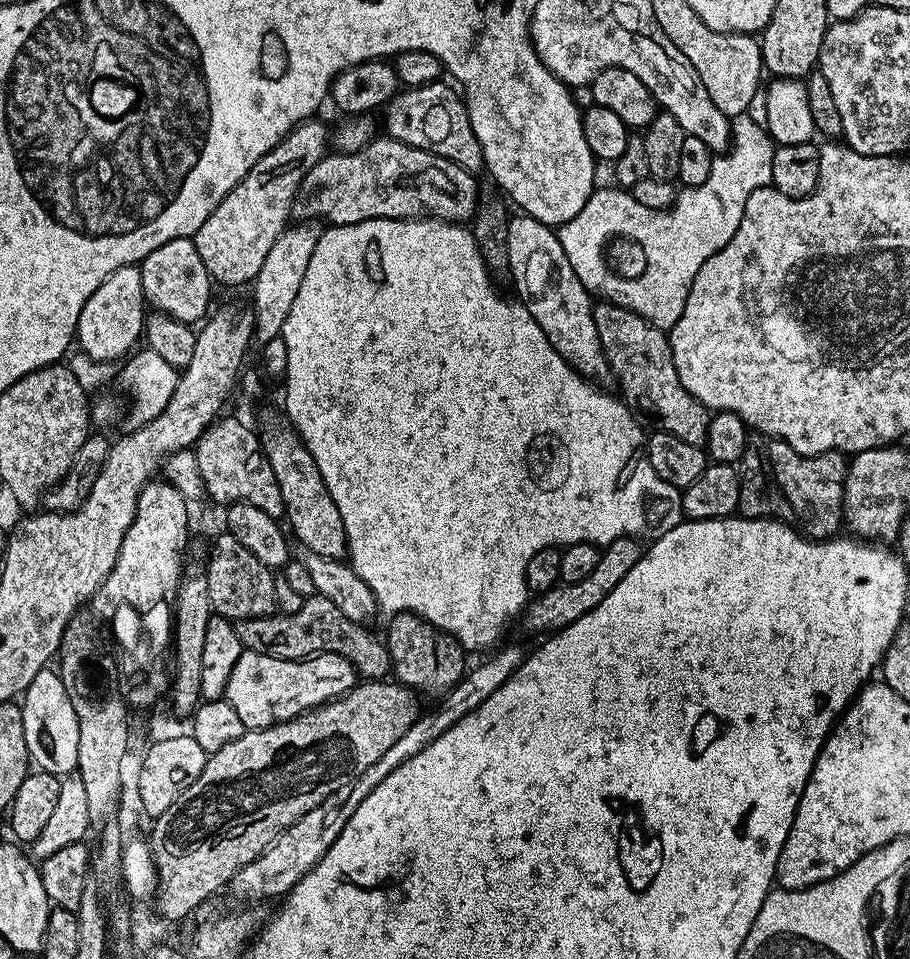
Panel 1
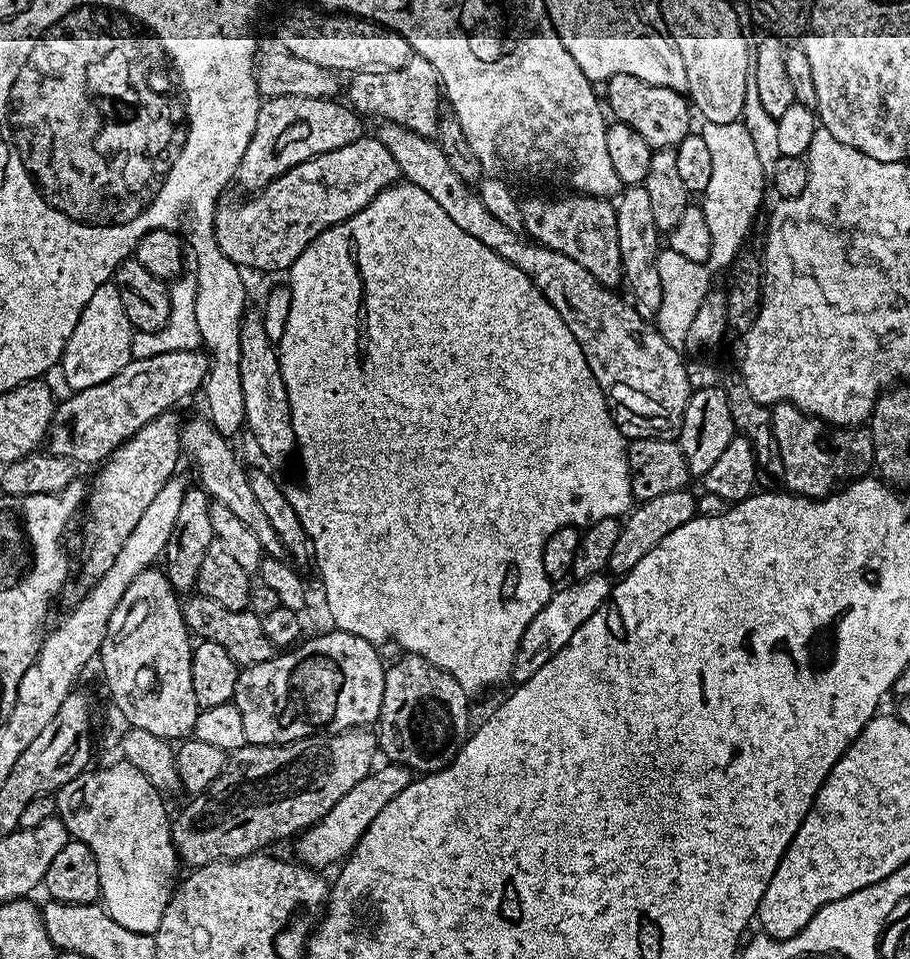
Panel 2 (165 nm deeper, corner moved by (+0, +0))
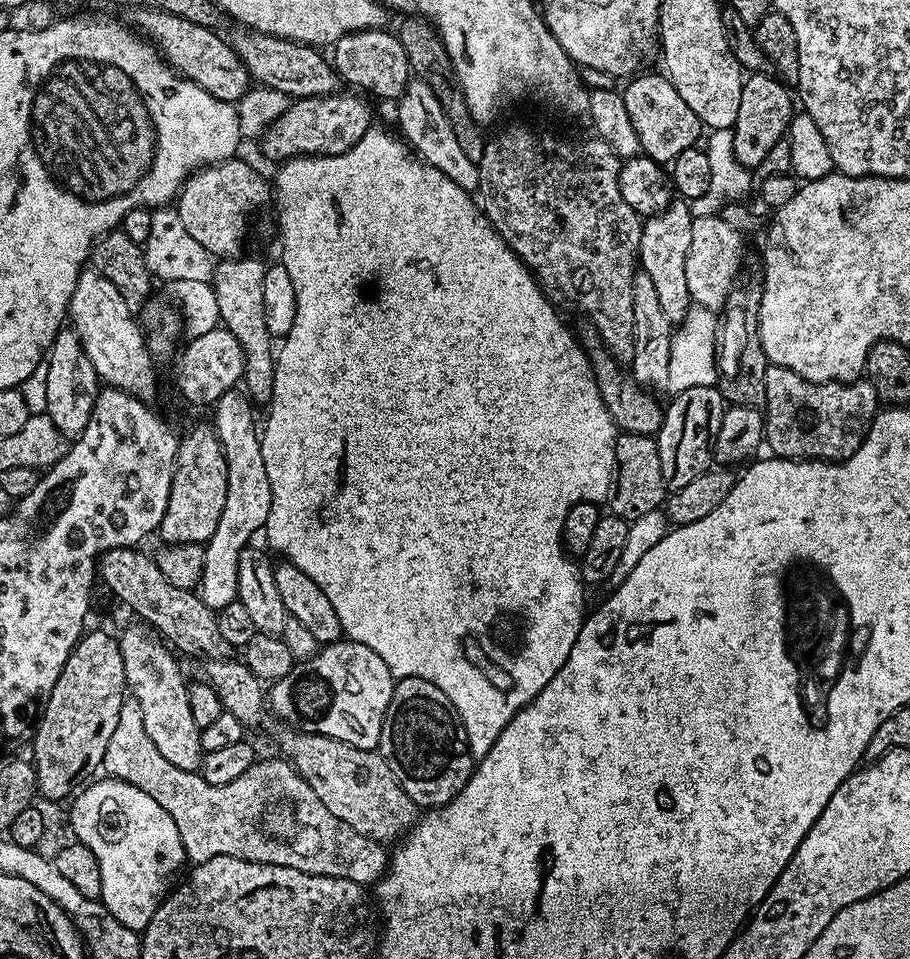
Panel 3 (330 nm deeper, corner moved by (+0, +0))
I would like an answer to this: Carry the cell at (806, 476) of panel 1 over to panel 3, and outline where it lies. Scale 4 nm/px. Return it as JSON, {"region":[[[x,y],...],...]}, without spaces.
{"region":[[[769,364],[766,370],[764,403],[764,444],[773,457],[782,460],[823,460],[850,458],[862,446],[878,411],[874,386],[866,378],[848,384],[810,382],[794,370]]]}

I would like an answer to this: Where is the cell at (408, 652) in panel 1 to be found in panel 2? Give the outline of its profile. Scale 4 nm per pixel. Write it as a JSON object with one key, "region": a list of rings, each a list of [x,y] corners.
{"region":[[[415,654],[401,657],[401,660],[389,663],[384,670],[379,739],[392,740],[396,736],[396,744],[400,748],[393,750],[391,763],[403,764],[416,774],[440,772],[460,753],[461,746],[469,738],[469,693],[449,672],[434,666],[434,662]]]}

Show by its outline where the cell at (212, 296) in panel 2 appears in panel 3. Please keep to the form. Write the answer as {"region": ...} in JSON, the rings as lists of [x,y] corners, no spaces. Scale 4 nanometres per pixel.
{"region":[[[240,390],[222,394],[222,398],[218,398],[211,409],[210,423],[216,430],[216,437],[226,458],[226,506],[222,506],[222,518],[218,518],[218,527],[214,534],[204,544],[198,595],[200,601],[213,610],[236,599],[238,558],[242,550],[253,543],[252,535],[267,525],[270,514],[270,478],[266,478],[266,462],[262,462],[258,420],[256,424],[256,416],[252,411],[252,401]]]}

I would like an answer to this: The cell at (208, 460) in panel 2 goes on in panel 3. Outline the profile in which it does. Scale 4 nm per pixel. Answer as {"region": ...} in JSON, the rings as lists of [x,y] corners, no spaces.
{"region":[[[95,270],[81,272],[68,303],[68,316],[97,377],[109,388],[129,392],[145,402],[151,401],[156,392],[154,358],[148,353],[139,319],[126,306],[114,282]]]}

